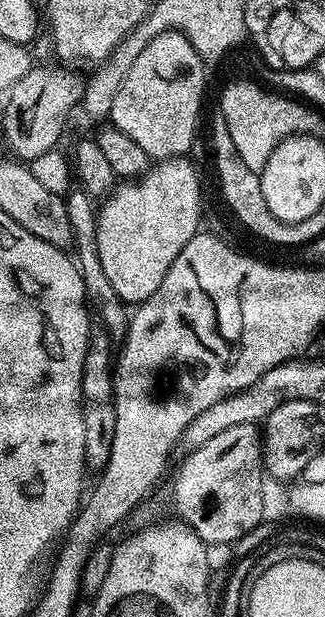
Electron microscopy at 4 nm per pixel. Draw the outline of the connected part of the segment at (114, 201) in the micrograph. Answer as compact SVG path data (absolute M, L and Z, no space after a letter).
M183 156L168 158L160 161L158 164L152 165L146 174L134 180L120 181L113 193L102 199L101 205L98 207L97 252L101 256L101 265L105 270L106 279L109 280L110 284L113 284L115 293L124 304L138 304L149 300L149 296L153 296L153 292L157 292L161 280L165 280L165 272L169 272L169 268L173 265L173 260L177 260L177 256L181 256L181 248L185 248L185 244L189 244L189 240L193 240L193 236L200 233L201 207L199 208L199 205L202 204L203 198L199 195L199 174L187 161L188 159Z

